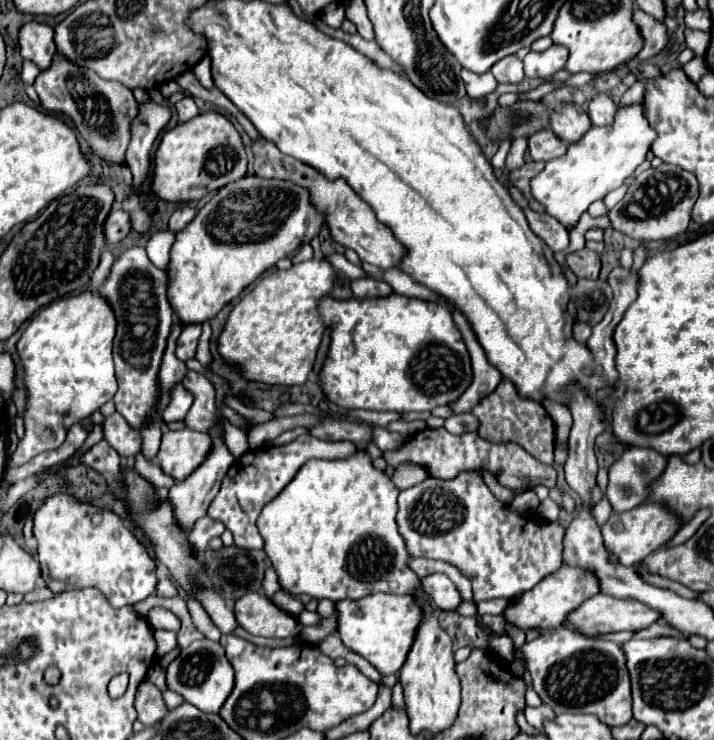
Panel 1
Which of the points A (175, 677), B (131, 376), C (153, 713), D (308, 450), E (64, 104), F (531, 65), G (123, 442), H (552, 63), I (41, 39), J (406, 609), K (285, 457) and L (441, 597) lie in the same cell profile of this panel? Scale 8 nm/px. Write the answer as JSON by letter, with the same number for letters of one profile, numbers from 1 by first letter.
{"A":1,"B":2,"C":3,"D":4,"E":5,"F":6,"G":7,"H":6,"I":8,"J":9,"K":4,"L":10}

